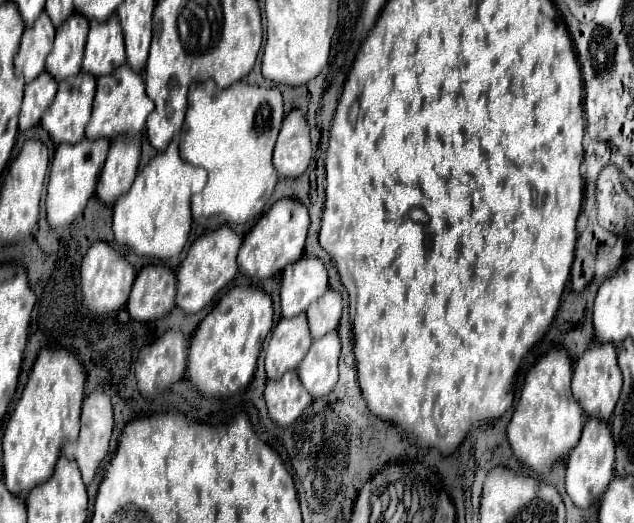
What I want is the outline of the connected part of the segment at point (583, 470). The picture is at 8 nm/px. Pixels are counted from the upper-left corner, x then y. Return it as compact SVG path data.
M587 419L579 443L567 455L565 485L567 485L567 495L577 507L589 507L605 493L609 481L615 475L613 463L615 463L615 441L609 423L601 423L601 419Z

